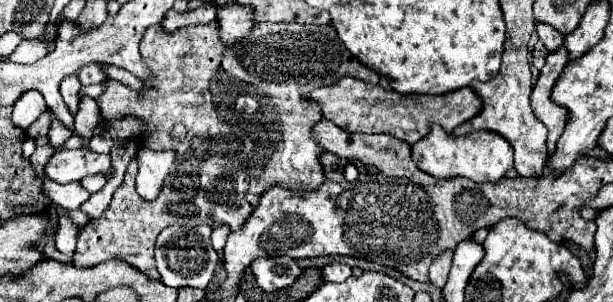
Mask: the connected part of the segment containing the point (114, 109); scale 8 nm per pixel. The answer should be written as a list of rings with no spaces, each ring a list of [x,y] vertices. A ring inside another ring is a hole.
[[[214,22],[206,24],[206,26],[188,26],[188,28],[180,28],[178,32],[174,32],[172,36],[166,36],[160,26],[154,26],[154,28],[148,28],[146,34],[142,36],[140,40],[140,54],[144,58],[144,62],[148,64],[148,68],[154,72],[154,80],[150,80],[150,84],[144,86],[142,92],[134,92],[130,88],[126,88],[122,82],[116,82],[116,80],[106,80],[106,88],[102,92],[102,96],[96,100],[98,106],[100,106],[100,114],[104,118],[104,122],[112,122],[112,120],[120,120],[120,118],[126,118],[126,116],[134,116],[138,120],[142,120],[146,124],[146,130],[142,130],[142,134],[136,138],[138,146],[144,146],[144,148],[150,148],[150,150],[174,150],[176,152],[176,160],[170,168],[170,174],[166,178],[166,182],[162,184],[162,190],[158,194],[156,200],[152,202],[146,202],[138,196],[136,188],[134,188],[134,178],[136,178],[136,172],[138,172],[138,162],[136,158],[130,160],[128,168],[126,168],[126,174],[124,174],[124,182],[116,188],[114,196],[112,196],[112,202],[108,206],[108,210],[104,210],[104,214],[98,218],[98,220],[92,220],[88,226],[84,226],[78,234],[78,246],[76,246],[76,252],[74,252],[74,266],[78,268],[90,268],[90,266],[96,266],[104,260],[110,260],[110,258],[118,258],[118,260],[124,260],[128,262],[130,266],[134,266],[136,270],[140,270],[146,278],[150,280],[158,280],[160,274],[156,270],[156,262],[154,262],[154,244],[156,244],[156,238],[158,234],[172,226],[172,224],[182,224],[182,226],[198,226],[198,224],[208,224],[210,228],[218,226],[218,224],[226,224],[230,230],[238,230],[246,220],[248,216],[252,214],[252,210],[258,206],[260,202],[260,196],[264,192],[268,192],[272,186],[282,186],[286,190],[300,190],[300,192],[312,192],[312,190],[318,190],[322,184],[324,184],[324,170],[322,170],[322,164],[318,160],[318,156],[324,152],[320,148],[320,144],[314,140],[312,136],[312,126],[322,118],[322,114],[318,112],[318,106],[314,104],[306,104],[304,96],[306,92],[312,92],[320,86],[326,86],[326,84],[332,84],[336,80],[340,80],[342,76],[352,76],[352,78],[358,78],[358,80],[364,80],[364,82],[370,82],[370,84],[378,84],[380,76],[362,66],[358,60],[354,60],[354,56],[344,48],[344,44],[338,40],[334,28],[328,24],[328,26],[304,26],[304,24],[258,24],[258,28],[252,32],[250,40],[242,40],[242,44],[238,44],[238,48],[222,48],[222,44],[218,44],[218,26]],[[174,124],[184,124],[186,130],[188,130],[188,136],[182,140],[182,142],[172,142],[170,138],[170,130]]]

